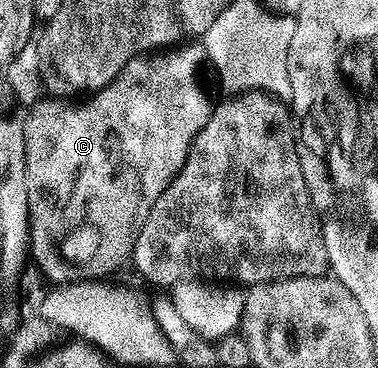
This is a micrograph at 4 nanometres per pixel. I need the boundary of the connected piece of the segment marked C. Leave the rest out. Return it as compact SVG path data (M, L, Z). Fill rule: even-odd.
M185 42L180 46L170 47L160 54L142 54L133 56L123 66L117 77L105 88L96 89L88 98L80 102L66 102L61 98L41 98L28 109L29 117L24 117L25 126L25 158L27 160L27 206L29 207L29 247L31 260L41 267L41 272L54 285L67 284L78 280L109 278L109 275L128 261L133 255L133 243L151 210L155 206L155 198L167 190L171 178L179 174L183 162L189 153L194 138L203 130L211 111L211 103L205 97L201 84L197 81L197 67L206 63L204 47L197 42Z

